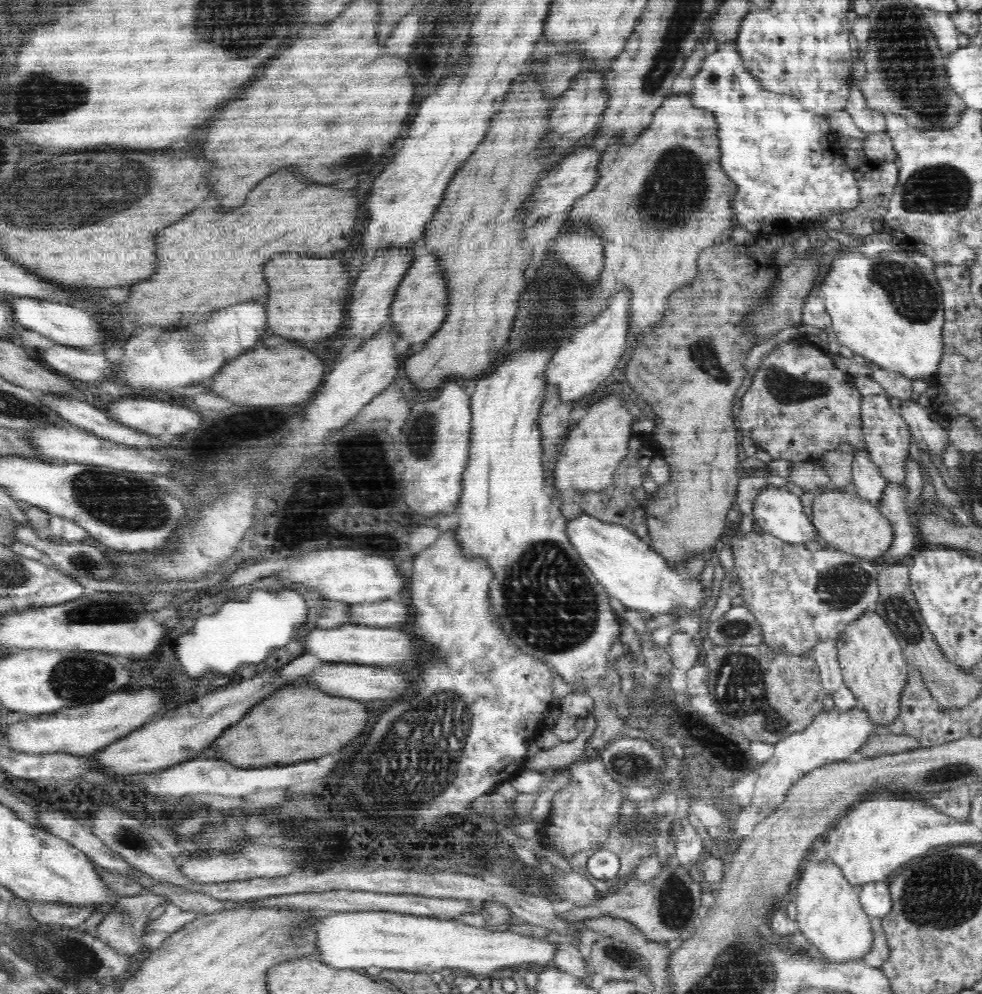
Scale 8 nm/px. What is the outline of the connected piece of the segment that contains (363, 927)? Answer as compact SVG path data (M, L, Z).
M392 911L327 912L314 924L315 958L336 969L375 966L380 969L428 973L437 977L442 968L462 968L462 973L488 972L518 964L548 964L558 946L540 942L542 936L518 936L518 933L490 932L485 927L462 923L461 919L439 919Z

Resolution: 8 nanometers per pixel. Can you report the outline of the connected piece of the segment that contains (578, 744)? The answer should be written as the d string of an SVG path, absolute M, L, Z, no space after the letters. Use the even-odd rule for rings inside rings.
M587 715L582 731L572 742L561 742L552 748L541 750L533 757L527 758L523 768L534 772L544 772L550 768L558 771L586 758L590 754L586 741L592 739L596 727L597 722L594 716Z

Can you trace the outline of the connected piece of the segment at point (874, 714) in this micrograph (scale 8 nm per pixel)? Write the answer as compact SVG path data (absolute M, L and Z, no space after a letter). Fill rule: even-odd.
M874 609L867 611L847 626L836 645L843 682L856 695L857 706L877 725L892 724L899 716L901 694L912 669L888 624Z

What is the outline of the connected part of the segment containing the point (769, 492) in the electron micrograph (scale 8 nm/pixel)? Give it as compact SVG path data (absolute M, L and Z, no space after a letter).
M764 488L754 502L755 528L788 544L819 540L811 518L803 512L798 496L786 488Z

